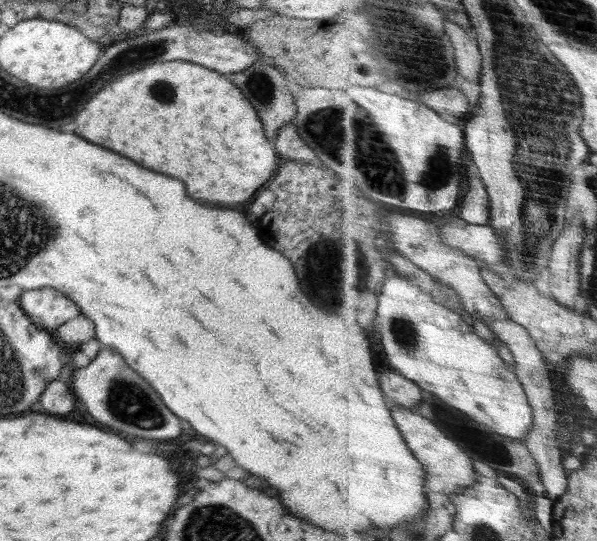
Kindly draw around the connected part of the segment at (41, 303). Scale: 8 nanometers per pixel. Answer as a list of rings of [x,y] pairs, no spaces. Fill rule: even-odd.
[[[52,287],[24,290],[20,295],[20,307],[39,327],[47,330],[56,329],[81,314],[74,301]]]

